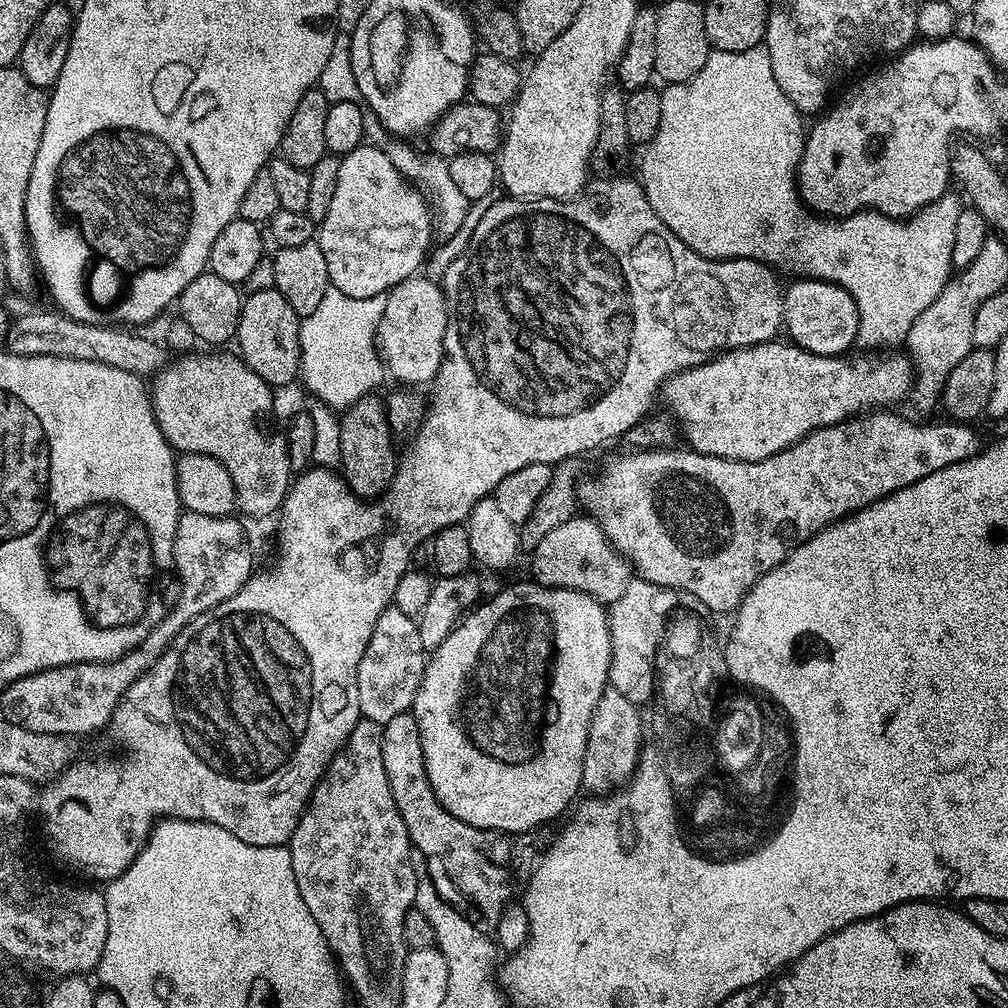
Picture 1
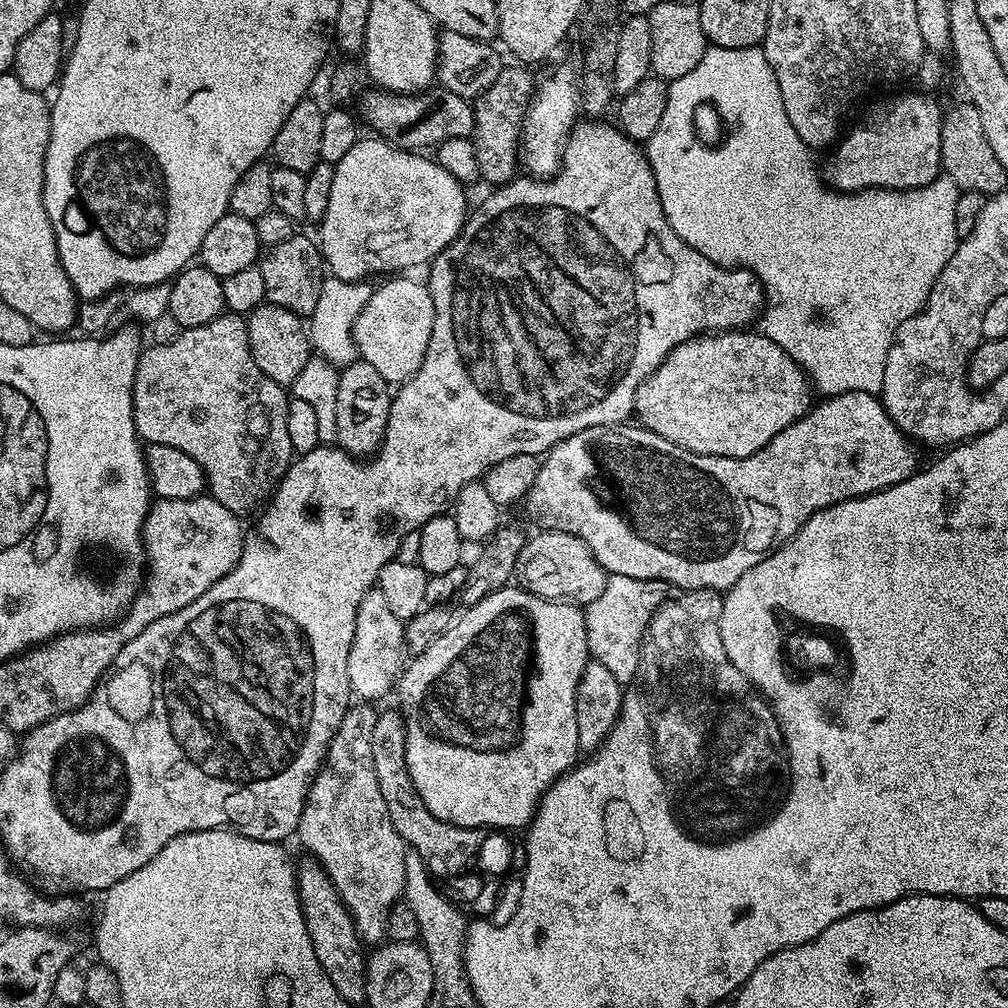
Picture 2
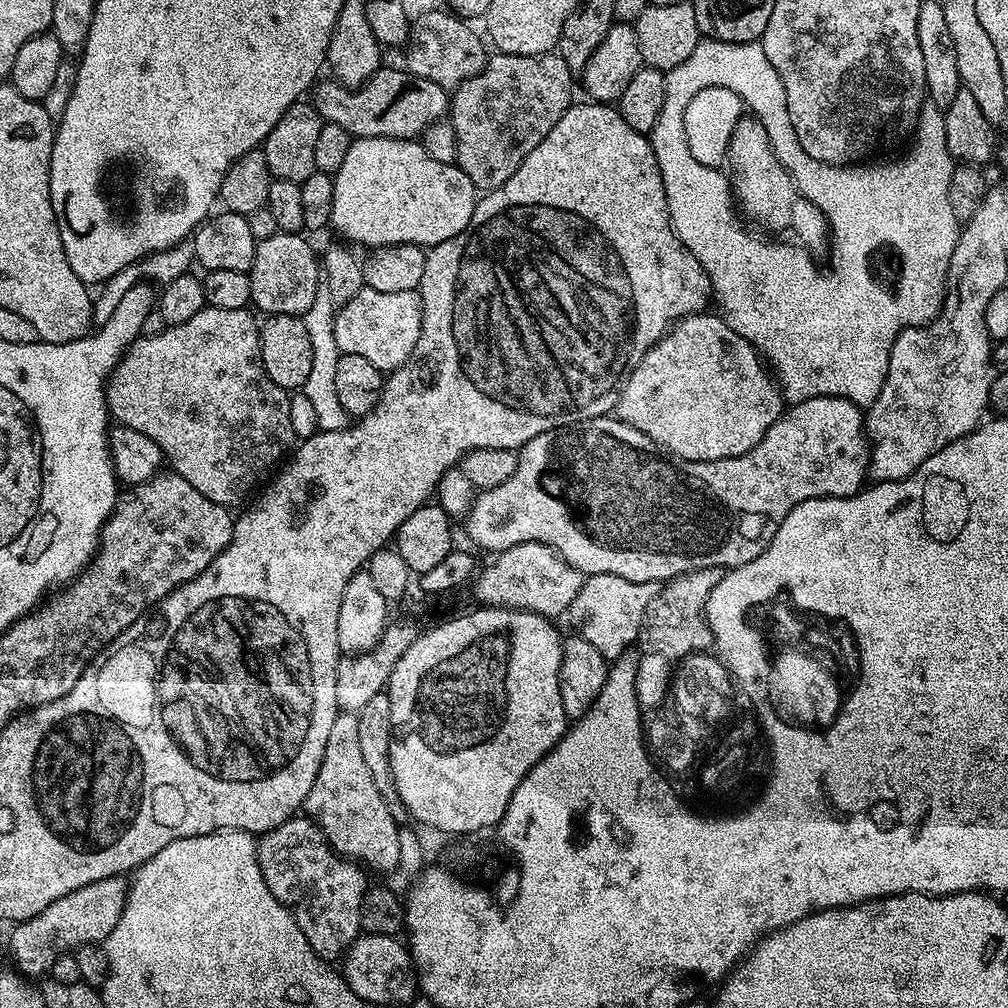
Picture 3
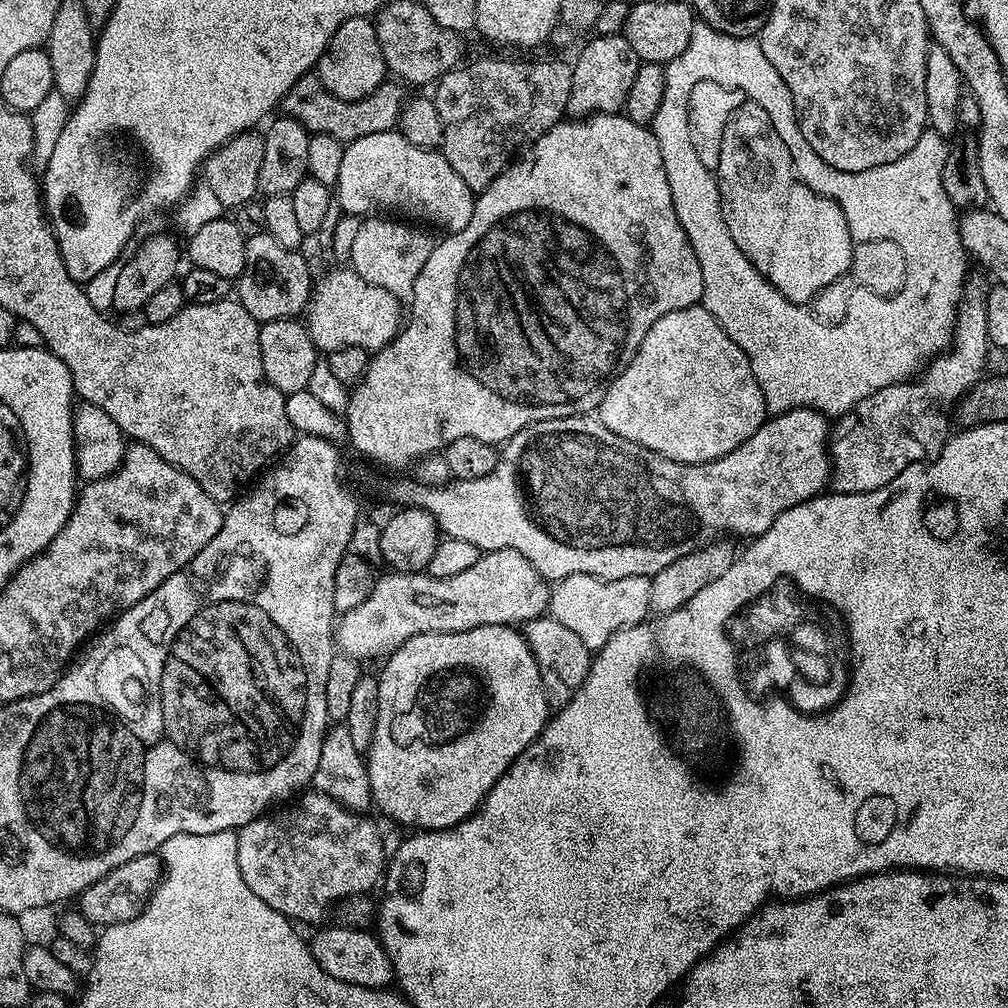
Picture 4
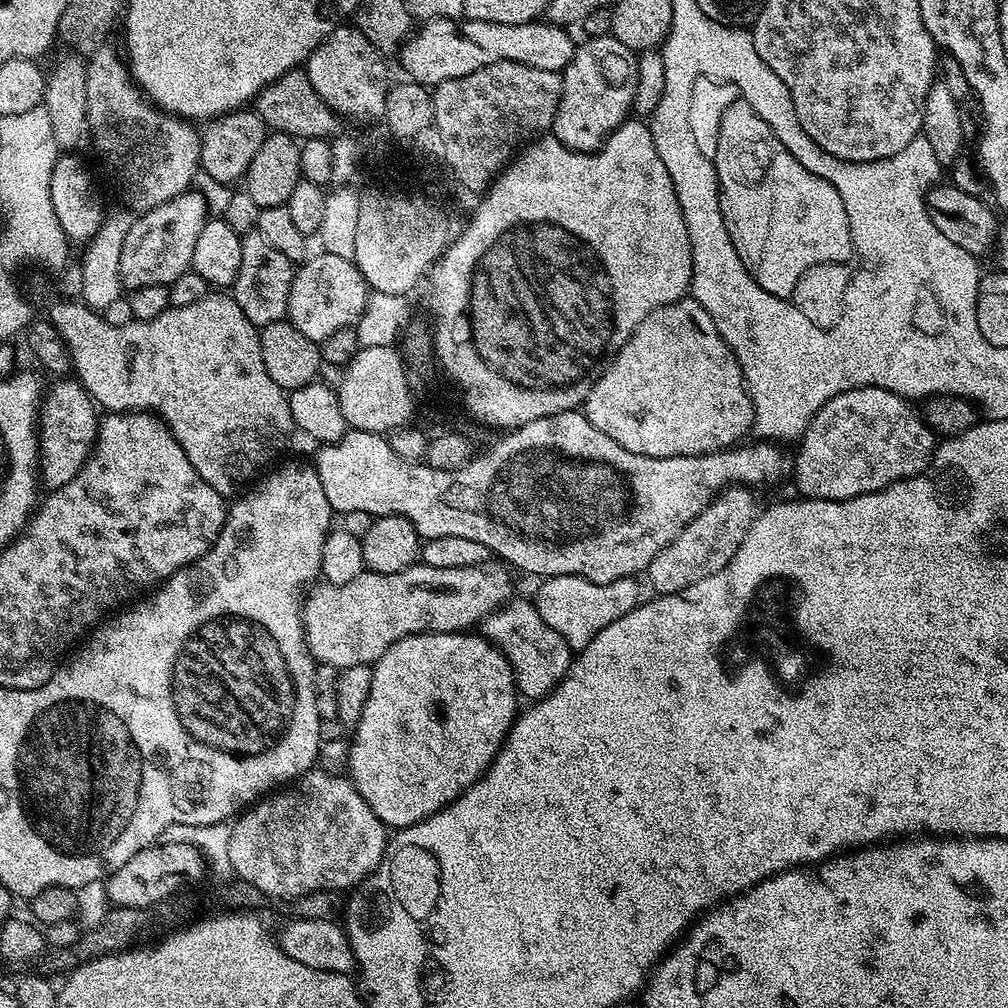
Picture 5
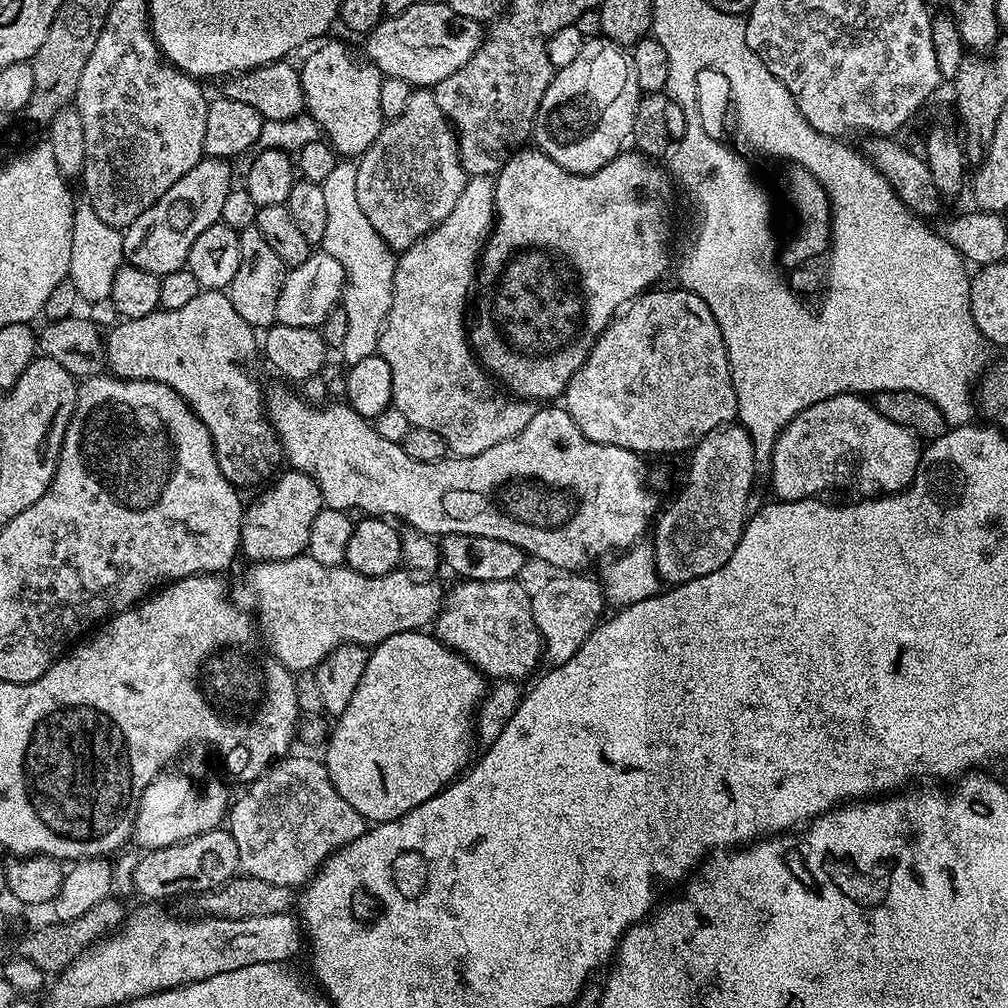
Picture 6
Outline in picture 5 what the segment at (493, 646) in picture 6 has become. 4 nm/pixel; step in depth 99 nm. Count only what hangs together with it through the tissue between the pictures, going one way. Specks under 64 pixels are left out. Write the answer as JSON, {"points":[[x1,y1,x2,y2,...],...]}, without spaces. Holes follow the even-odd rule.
{"points":[[513,598,500,608,495,608,478,625,479,631,510,662,516,676,516,690,521,697,529,696,535,702,555,690,562,677,568,672,574,659,574,653,568,647,568,641,558,635,538,614,531,599]]}

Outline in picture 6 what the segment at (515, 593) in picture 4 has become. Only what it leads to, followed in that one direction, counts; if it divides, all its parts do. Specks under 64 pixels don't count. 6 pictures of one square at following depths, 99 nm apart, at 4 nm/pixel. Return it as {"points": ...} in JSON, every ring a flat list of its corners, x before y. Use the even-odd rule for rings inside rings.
{"points":[[309,554,291,556,285,560,261,560,251,567,244,580,244,592,253,604,251,607,263,643,267,651,278,657,282,666,286,666,293,674,311,673,323,660,328,659,335,648,343,644,375,646,394,634,427,629,435,621,446,599,445,589,440,589,432,578,417,578,408,570,367,576,347,566,323,565]]}

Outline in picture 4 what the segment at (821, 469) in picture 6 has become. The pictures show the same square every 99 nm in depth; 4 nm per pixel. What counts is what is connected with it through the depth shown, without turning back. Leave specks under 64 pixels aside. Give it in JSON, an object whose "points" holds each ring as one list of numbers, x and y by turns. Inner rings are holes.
{"points":[[972,274,964,281,951,347,929,360,915,378,880,388,835,421,830,432,830,484,835,491,878,490,894,482,906,466,923,464,940,453,950,435,948,420,950,424,956,404,986,372,984,363,990,353,986,302,990,284,983,275,980,276]]}

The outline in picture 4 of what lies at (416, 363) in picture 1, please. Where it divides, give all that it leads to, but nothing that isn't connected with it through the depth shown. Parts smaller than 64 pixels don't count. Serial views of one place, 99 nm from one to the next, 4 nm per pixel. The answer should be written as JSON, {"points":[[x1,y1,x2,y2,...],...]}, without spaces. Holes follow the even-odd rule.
{"points":[[351,267,336,268,325,280,315,281,306,309,306,327,317,349,324,354,342,346,379,350,385,348,402,327,400,304,389,290,369,284]]}

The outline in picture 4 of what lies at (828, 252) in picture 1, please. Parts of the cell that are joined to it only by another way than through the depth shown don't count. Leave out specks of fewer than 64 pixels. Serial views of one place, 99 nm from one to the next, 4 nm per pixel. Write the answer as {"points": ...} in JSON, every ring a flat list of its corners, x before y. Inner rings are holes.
{"points":[[700,22,693,27,690,42,686,42,686,50,682,50,682,54,678,54,678,58,674,58,670,63,663,65,663,69,666,74,666,90,662,94,662,103,658,105,658,114,654,114,650,127,654,138,658,138,658,150,662,153,662,166,666,166,666,178,670,182,670,194,674,198,674,210,678,214,678,222,682,226,682,230,686,230,686,238,690,238,690,246,694,246,694,254,698,254,698,266,702,266,702,290,704,291,702,306,716,319,718,326,722,326,722,330,726,330,726,334,734,342,738,342,738,346,746,354,746,358,750,358,750,370,754,370,754,378,758,378,758,386,762,390,769,413,779,414,795,408,814,408,829,418,839,418,855,404,862,402,880,388,894,386,903,380,913,379,927,365,929,360,939,356,953,343,958,301,964,291,964,281,968,272,966,268,970,260,960,241,957,209,953,208,946,198,946,190,942,190,942,166,950,163,950,156,948,156,949,141,945,136,926,130,918,138,918,142,914,142,914,146,910,150,906,150,906,154,902,154,902,158,898,158,886,166,874,166,874,170,862,170,861,172,834,170,834,166,822,162,822,158,818,158,818,154,814,154,814,150,810,150,810,142,806,142,806,138,802,138,802,130,796,121,794,98,790,94,790,86,786,86,786,82,780,80,778,70,774,70,774,66,770,66,770,58,766,58,766,54,762,54,759,39,751,36,722,34,710,25],[705,84,718,84,722,88,739,90,741,93,744,91,743,95,747,99,758,102,758,106,762,106,762,110,766,110,766,114,771,118,774,130,778,130,778,138,782,138,782,142,786,142,786,150,790,150,792,165,797,168,802,183,813,188,818,194,835,200,846,214,846,222,852,231,852,240,849,244,840,244,840,273,838,273,834,285,836,305,827,304,824,298,807,304,790,302,749,262,746,254,742,254,742,250,738,250,738,246,734,246,734,238,730,238,730,230,724,228,722,206,720,205,720,186,716,183,713,169,702,166,698,154,694,154,694,150,688,142,688,99,692,92]]}

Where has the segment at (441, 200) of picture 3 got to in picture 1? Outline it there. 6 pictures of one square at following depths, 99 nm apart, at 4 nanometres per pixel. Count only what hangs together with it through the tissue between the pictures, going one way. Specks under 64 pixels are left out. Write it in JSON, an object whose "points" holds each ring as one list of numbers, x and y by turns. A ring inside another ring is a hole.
{"points":[[365,142,340,162,338,187,330,201,330,214,318,226,318,243,326,254,326,270,331,287,350,298,374,298,385,295,404,280,421,271,420,263,434,241,434,216,425,193,396,169,384,149]]}

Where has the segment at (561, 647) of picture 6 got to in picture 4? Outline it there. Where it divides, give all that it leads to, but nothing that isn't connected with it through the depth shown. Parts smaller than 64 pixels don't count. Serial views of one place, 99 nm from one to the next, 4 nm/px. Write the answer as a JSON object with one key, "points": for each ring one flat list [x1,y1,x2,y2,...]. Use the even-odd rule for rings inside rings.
{"points":[[570,574,555,581,548,612,562,626,578,634,582,642,593,650,599,650,610,642,618,630,635,624,643,624,650,616,651,582,646,576,631,576,617,580,603,580,590,574]]}

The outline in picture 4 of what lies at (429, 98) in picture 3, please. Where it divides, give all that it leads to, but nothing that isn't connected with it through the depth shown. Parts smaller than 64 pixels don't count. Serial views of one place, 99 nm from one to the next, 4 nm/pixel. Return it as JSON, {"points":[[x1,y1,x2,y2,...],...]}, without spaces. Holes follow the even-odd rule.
{"points":[[309,74,298,78,296,85,284,95,282,112,283,115,302,122,302,126,310,134,314,132,318,134,330,134,330,138,338,138,347,142,357,140,358,138,366,138,366,134,382,134,383,132,393,131,400,119,400,111,404,109,406,103,406,95,404,96,403,90,405,91,399,83,385,82,375,88,366,98,362,98,361,100,343,100,334,94,330,94,330,90,326,90,326,86,322,86,319,76]]}

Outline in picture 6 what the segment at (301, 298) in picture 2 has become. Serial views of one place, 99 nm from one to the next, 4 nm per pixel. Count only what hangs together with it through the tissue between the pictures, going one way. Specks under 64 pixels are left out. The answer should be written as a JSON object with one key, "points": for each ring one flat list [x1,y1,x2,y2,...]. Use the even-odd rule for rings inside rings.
{"points":[[255,224,239,229,240,241,238,242,238,271,228,283,226,295,238,310,242,322,246,322,254,330,267,330,276,323,276,311,278,310,278,294,282,294,286,265,274,249,262,238,262,234,256,229]]}

